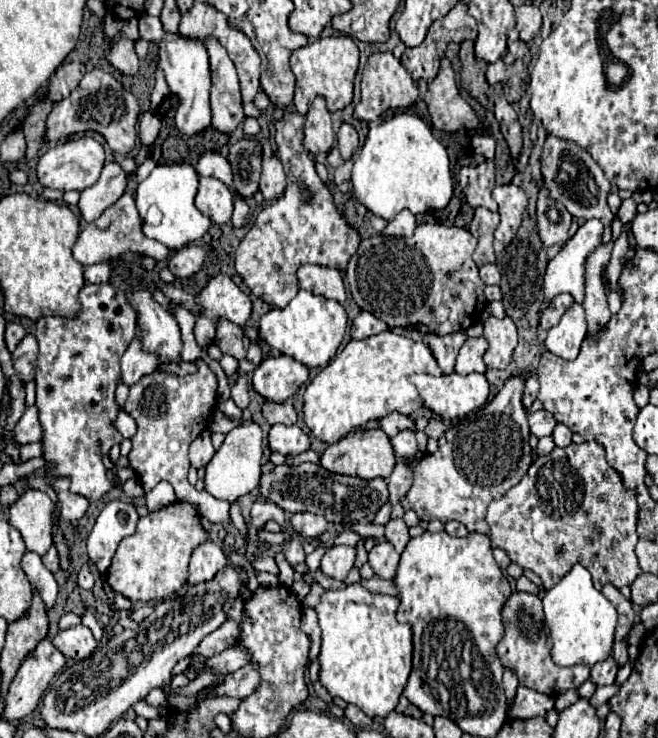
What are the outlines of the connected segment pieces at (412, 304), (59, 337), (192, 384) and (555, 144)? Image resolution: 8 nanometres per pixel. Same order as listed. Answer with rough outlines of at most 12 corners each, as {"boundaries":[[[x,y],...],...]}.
{"boundaries":[[[468,229],[368,237],[346,267],[362,311],[448,335],[488,303]],[[84,285],[42,317],[36,407],[46,477],[94,501],[136,311]],[[154,371],[130,387],[128,461],[144,491],[172,483],[208,521],[230,505],[186,479],[188,447],[208,429],[216,375]],[[548,137],[542,187],[578,219],[614,213],[588,151]]]}

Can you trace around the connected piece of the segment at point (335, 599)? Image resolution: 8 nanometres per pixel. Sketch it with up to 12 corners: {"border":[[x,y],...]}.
{"border":[[326,591],[320,683],[370,717],[412,669],[398,597]]}

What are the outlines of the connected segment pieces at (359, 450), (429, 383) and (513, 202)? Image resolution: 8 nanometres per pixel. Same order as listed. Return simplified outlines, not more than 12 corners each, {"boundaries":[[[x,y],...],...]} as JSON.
{"boundaries":[[[382,429],[328,445],[320,465],[360,479],[390,477],[396,457]],[[482,373],[414,375],[424,405],[444,421],[484,407]],[[514,183],[496,185],[500,207],[494,237],[502,245],[514,239],[528,197]]]}

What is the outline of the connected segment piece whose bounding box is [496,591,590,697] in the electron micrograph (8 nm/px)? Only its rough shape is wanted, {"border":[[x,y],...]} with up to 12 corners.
{"border":[[512,593],[502,609],[500,663],[520,685],[556,697],[590,667],[554,665],[538,595]]}

